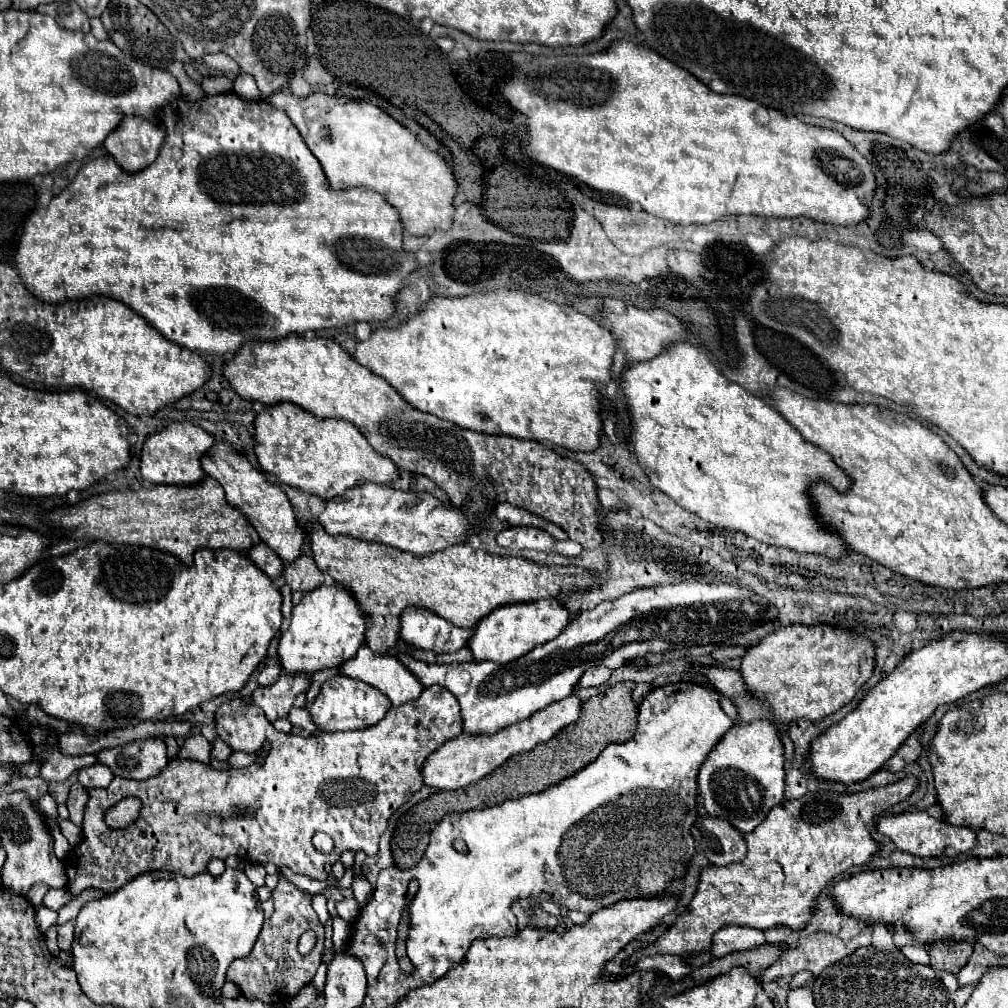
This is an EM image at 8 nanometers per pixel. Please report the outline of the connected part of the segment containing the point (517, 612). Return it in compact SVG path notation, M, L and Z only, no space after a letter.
M558 599L506 605L480 619L480 623L474 627L474 635L470 635L468 639L468 649L472 651L474 661L492 661L498 665L506 665L530 653L536 645L548 643L550 639L558 637L568 623L570 613Z

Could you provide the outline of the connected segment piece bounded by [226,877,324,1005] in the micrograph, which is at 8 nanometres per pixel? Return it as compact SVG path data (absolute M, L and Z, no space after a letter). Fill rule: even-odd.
M280 877L276 889L272 891L274 899L274 913L270 919L264 921L262 931L250 951L248 957L244 959L234 959L228 967L226 979L236 983L244 993L256 995L256 999L272 1005L284 1005L288 1003L304 985L308 985L320 965L320 955L324 951L324 927L312 909L312 897L310 893L302 891L300 887L292 885L284 877ZM304 931L314 931L316 933L316 947L310 955L300 955L296 945L298 937ZM254 981L254 987L250 985Z

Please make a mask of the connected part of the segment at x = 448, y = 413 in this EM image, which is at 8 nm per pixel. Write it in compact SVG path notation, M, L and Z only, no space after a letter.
M492 291L486 295L468 295L466 299L450 299L450 297L432 297L422 311L416 315L410 315L406 323L402 323L398 329L376 329L368 341L362 341L356 345L356 361L386 379L392 387L398 389L398 393L420 411L438 415L446 421L458 423L460 427L490 433L490 435L510 435L510 437L522 437L522 439L538 439L538 441L550 441L550 445L562 445L570 451L594 451L600 445L602 435L602 409L604 403L610 401L604 387L612 381L612 363L614 353L618 345L612 337L610 329L592 317L574 311L572 307L558 305L554 301L542 299L538 295L530 295L524 291Z

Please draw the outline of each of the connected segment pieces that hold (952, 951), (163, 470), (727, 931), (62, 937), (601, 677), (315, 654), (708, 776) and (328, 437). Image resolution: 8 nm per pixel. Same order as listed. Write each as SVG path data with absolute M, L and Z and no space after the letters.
M946 941L946 943L934 943L930 947L930 967L936 971L948 971L948 973L958 973L970 959L972 955L972 945L962 941Z
M174 421L164 431L154 433L146 439L142 447L142 461L140 461L142 477L146 481L162 483L162 485L196 485L206 477L200 459L206 455L206 451L212 445L214 445L214 435L206 433L202 427Z
M730 925L730 927L724 927L722 931L718 931L718 935L714 935L710 953L714 957L722 957L722 955L734 953L734 951L756 949L764 943L766 943L764 931L752 929L752 927L742 927L742 925Z
M68 921L58 927L58 947L62 951L70 951L74 939L74 921Z
M606 667L590 669L590 671L586 671L586 675L578 681L578 687L598 687L598 685L602 685L604 681L608 681L610 675L612 675L612 671L606 669Z
M320 585L294 605L290 625L280 635L278 659L282 673L312 675L326 667L338 667L346 659L352 659L354 651L362 647L364 633L366 623L362 619L362 611L358 611L358 603L350 597L350 591L338 585Z
M720 694L720 703L723 711L738 723L710 751L708 759L700 767L698 785L704 793L708 815L726 819L740 833L750 833L758 823L762 823L762 819L766 819L770 807L778 805L784 797L784 747L770 721L742 723L729 698Z
M280 403L258 413L254 427L254 449L260 467L276 475L280 483L318 495L320 499L338 497L342 491L362 483L392 485L400 477L398 467L380 455L358 427L346 419L318 419L298 405Z

